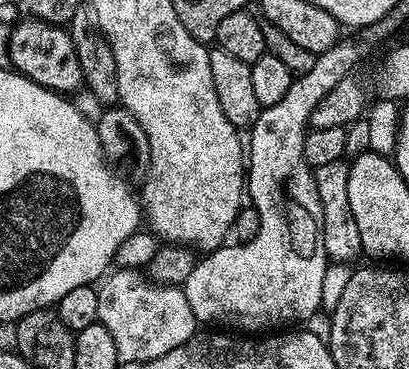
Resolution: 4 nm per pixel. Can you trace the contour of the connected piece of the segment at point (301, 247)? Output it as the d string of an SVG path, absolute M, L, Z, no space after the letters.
M341 37L329 50L316 55L314 68L310 68L310 72L293 77L290 92L282 96L278 104L263 107L252 123L252 143L249 141L246 146L246 194L251 205L261 214L261 227L257 235L246 243L237 246L225 244L219 250L207 253L183 282L184 295L186 300L190 300L197 323L221 322L224 325L221 327L237 326L240 332L272 332L277 328L292 328L307 323L321 309L322 276L326 276L330 261L323 250L323 212L318 188L315 187L314 170L304 159L304 124L307 125L318 100L325 98L334 84L349 77L353 73L351 70L363 58L362 43Z

